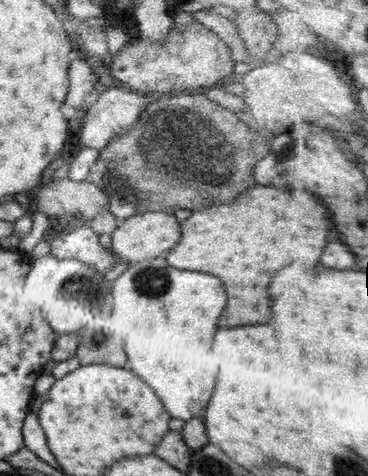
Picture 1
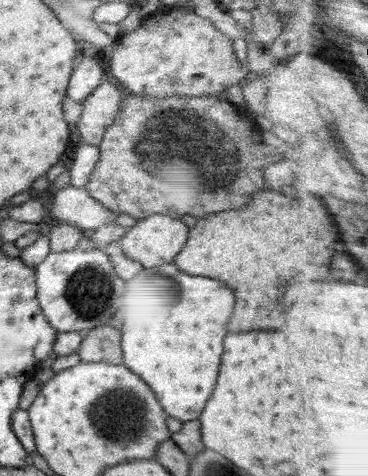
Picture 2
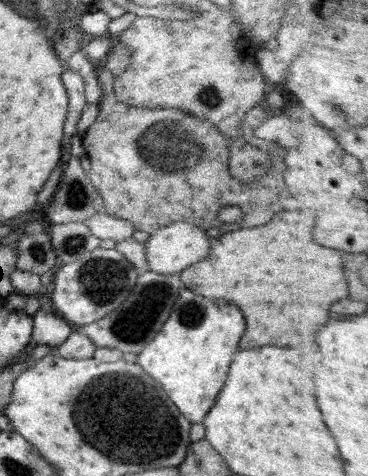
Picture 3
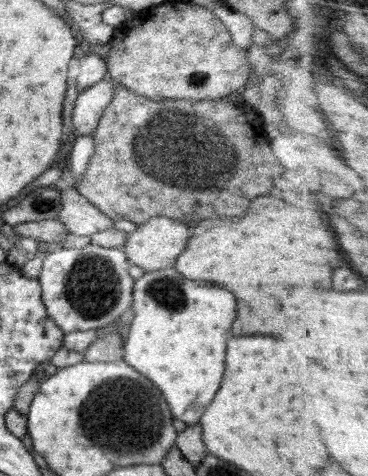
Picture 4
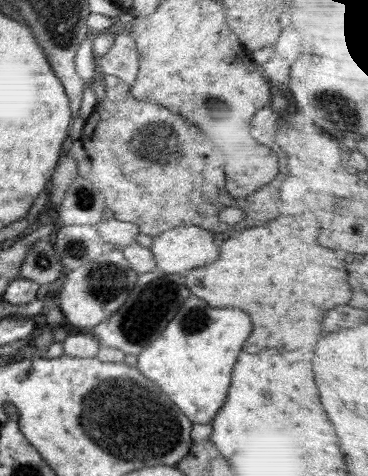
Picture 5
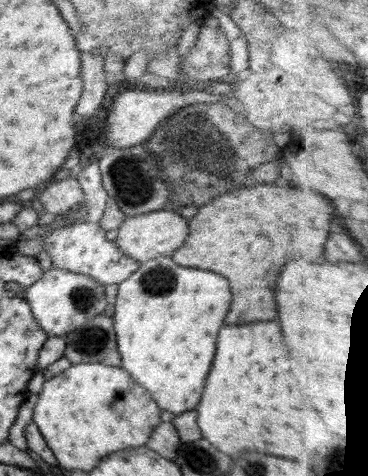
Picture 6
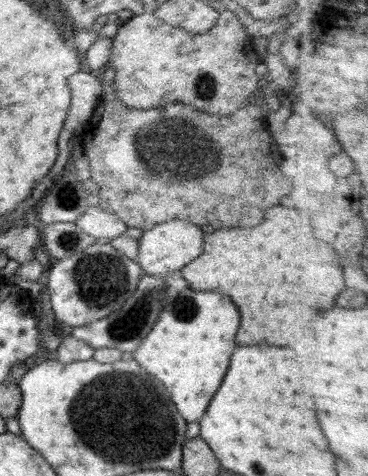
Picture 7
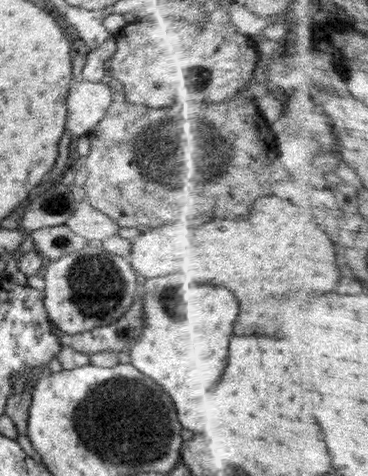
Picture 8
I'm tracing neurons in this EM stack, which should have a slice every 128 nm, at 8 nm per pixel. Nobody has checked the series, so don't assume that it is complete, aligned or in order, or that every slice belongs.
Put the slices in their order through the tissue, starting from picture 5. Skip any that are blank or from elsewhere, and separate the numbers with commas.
5, 3, 7, 8, 4, 2, 1, 6

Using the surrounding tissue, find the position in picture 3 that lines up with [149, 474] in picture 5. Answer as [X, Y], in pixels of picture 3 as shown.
[149, 474]

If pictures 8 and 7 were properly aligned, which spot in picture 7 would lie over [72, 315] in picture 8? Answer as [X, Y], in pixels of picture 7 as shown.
[71, 310]

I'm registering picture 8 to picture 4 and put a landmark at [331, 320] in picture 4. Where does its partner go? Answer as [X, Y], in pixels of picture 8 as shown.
[330, 315]

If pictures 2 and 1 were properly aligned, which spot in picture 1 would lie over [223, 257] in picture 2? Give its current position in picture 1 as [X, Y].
[216, 255]

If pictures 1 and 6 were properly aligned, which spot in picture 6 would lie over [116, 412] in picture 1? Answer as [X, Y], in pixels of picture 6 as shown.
[109, 410]

